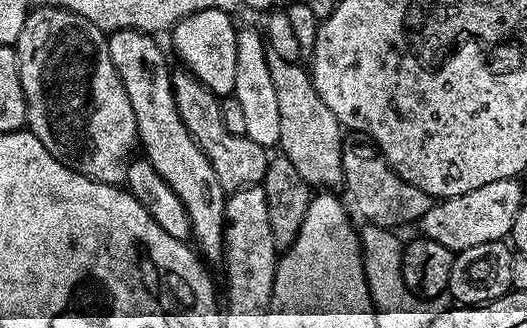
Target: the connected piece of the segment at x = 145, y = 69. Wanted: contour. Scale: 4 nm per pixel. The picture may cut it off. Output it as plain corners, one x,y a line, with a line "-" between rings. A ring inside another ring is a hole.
120,28
118,32
108,33
109,53
111,62
127,90
127,98
131,98
131,110
135,110
135,122
137,123
137,138
143,151
145,159
159,170
163,182
175,190
179,202
183,202
185,216
189,220
189,230
192,243
196,251
200,253
206,261
220,261
223,256
223,245
225,242
225,202
227,193
225,187
215,178
215,170
211,170
211,162
207,154
201,152
201,148
195,142
195,138
183,126
179,118
179,110
175,106
173,97
173,77
171,67
165,61
165,52
156,44
154,37
147,32
140,32
134,28

